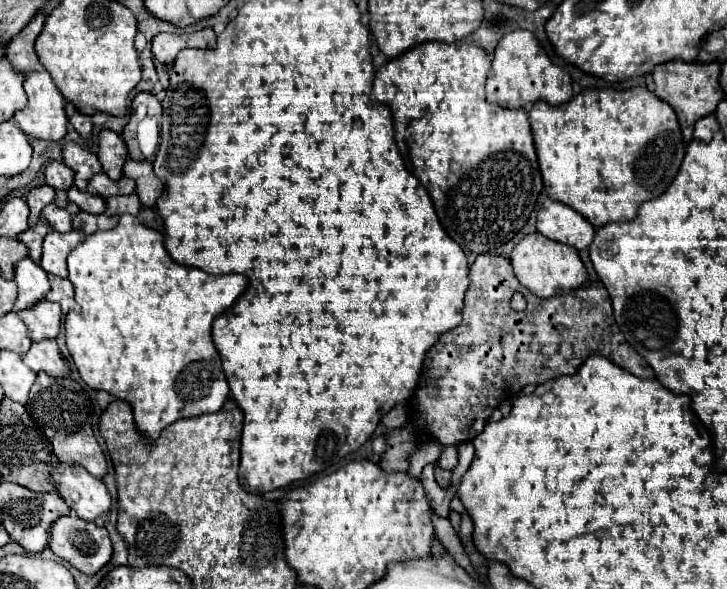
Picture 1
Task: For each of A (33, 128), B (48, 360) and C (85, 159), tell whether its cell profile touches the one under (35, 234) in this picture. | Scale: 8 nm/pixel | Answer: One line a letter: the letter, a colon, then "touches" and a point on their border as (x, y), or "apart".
A: apart
B: apart
C: apart

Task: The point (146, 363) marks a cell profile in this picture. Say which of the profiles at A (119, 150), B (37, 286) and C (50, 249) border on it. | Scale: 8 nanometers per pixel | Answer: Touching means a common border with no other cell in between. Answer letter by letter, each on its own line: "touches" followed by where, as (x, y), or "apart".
A: apart
B: apart
C: touches (69, 254)

